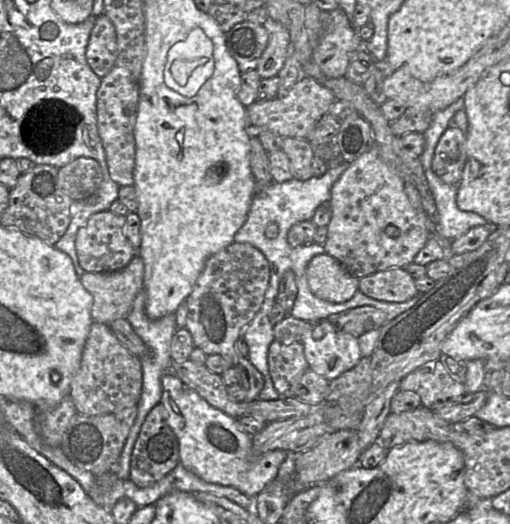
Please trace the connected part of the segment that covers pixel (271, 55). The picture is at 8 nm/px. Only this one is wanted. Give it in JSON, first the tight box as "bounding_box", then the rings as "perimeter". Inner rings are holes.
{"bounding_box":[256,18,290,79],"perimeter":[[[269,18],[263,24],[269,33],[269,41],[256,68],[261,79],[278,76],[287,57],[290,35],[279,22]]]}

